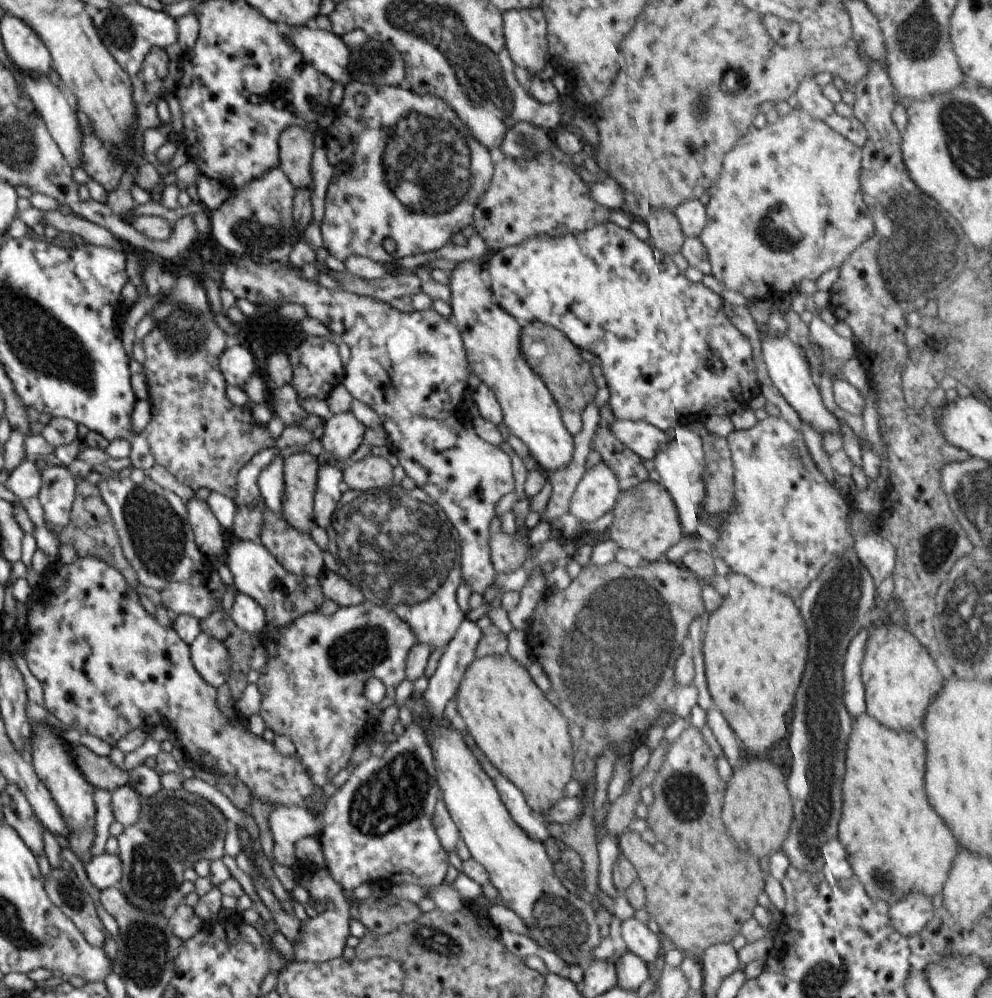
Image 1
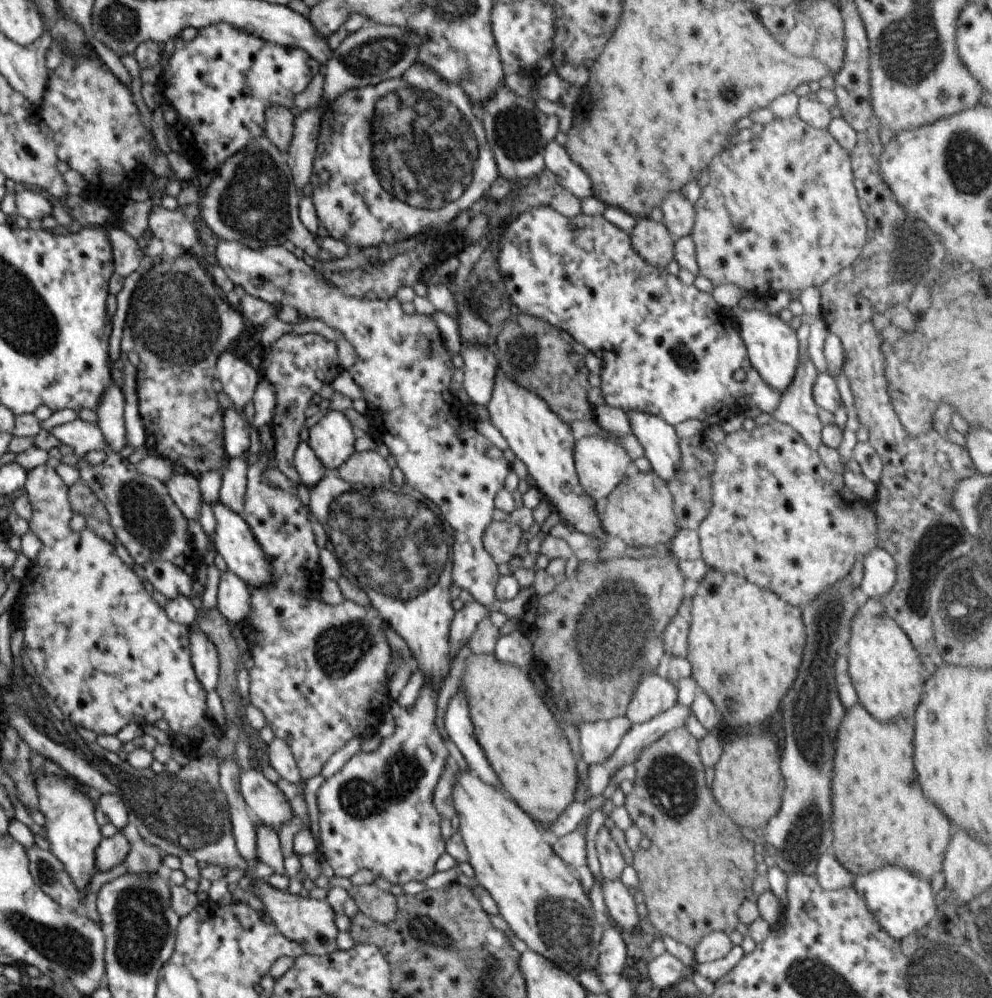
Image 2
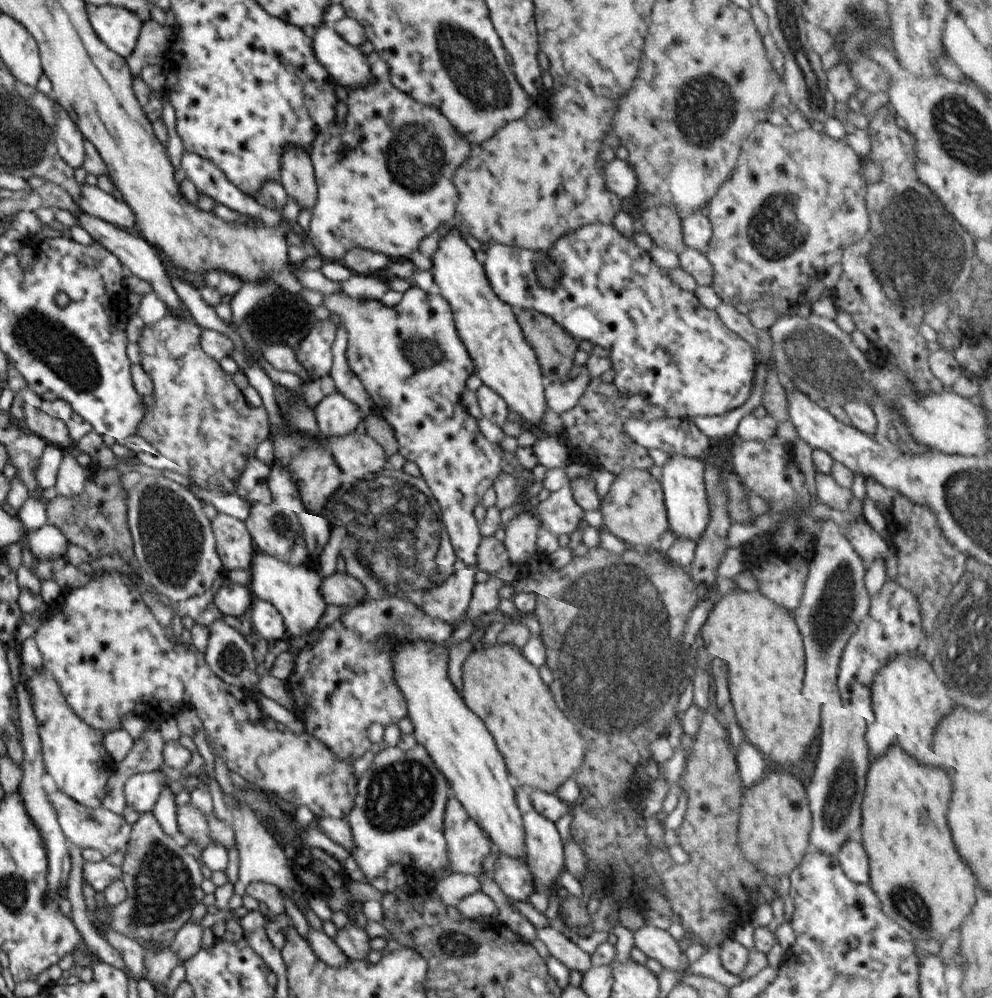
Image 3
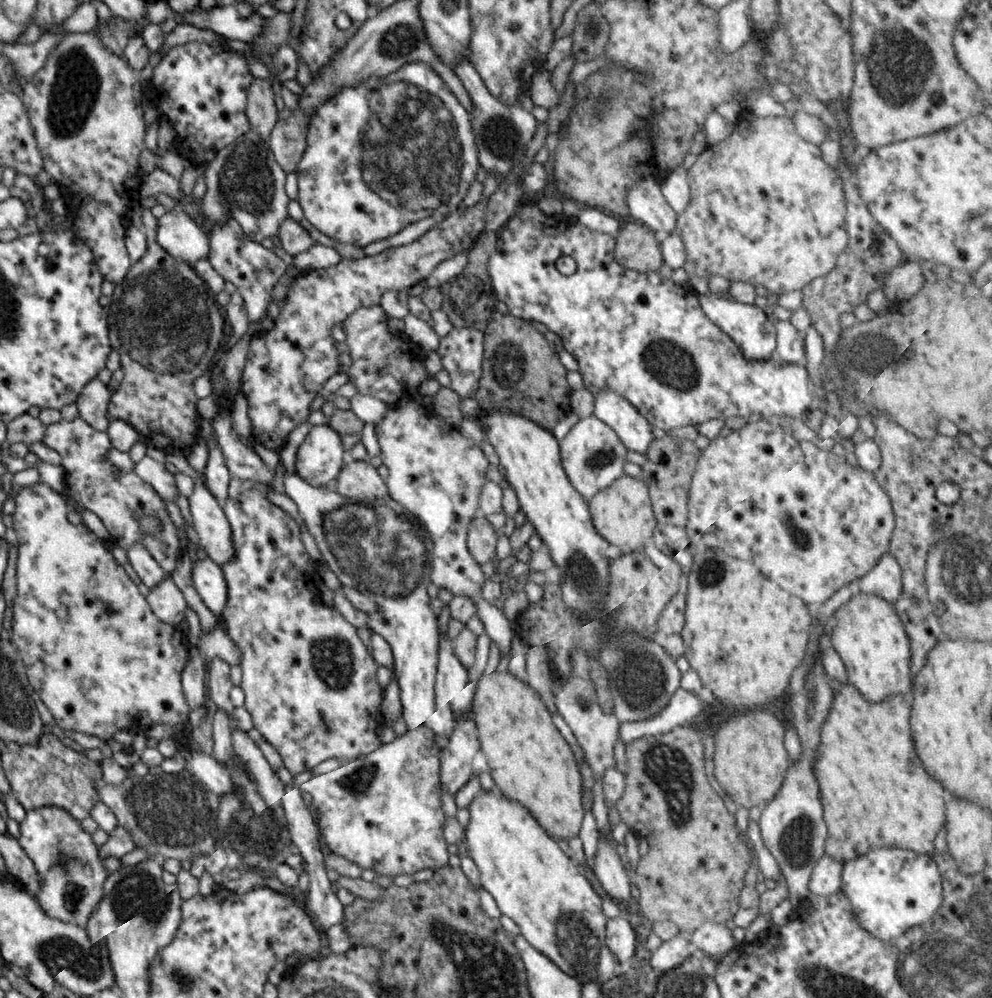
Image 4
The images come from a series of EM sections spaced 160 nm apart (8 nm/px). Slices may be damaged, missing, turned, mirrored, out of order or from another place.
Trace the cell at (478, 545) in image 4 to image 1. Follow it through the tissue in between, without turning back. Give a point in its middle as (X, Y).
(508, 551)

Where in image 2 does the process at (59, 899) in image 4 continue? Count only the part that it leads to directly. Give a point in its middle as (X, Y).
(74, 835)

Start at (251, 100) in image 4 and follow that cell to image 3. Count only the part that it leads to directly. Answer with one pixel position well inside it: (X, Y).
(298, 177)

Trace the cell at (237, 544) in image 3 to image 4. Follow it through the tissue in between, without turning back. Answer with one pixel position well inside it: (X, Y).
(156, 473)

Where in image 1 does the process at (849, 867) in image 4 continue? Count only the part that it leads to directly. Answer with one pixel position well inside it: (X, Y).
(909, 917)

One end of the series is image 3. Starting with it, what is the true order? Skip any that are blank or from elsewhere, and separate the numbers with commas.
3, 1, 2, 4

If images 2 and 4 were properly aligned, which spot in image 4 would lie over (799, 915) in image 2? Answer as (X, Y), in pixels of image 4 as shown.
(805, 910)

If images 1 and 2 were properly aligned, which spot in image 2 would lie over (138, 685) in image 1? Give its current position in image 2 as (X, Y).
(136, 677)

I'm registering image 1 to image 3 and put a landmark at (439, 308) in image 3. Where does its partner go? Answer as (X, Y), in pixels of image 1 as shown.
(452, 320)

